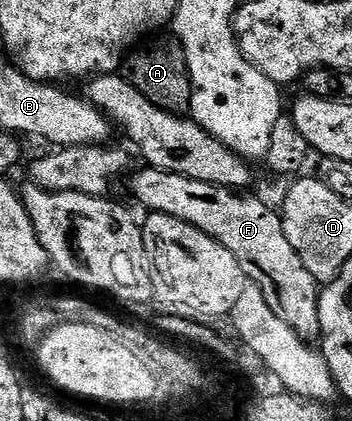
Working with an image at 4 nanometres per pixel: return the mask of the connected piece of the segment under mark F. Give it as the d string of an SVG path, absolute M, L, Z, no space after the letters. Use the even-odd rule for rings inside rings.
M142 169L135 175L132 173L130 178L132 177L131 190L135 193L136 200L144 206L144 211L173 216L205 232L213 240L229 248L229 252L233 252L233 256L237 256L237 260L243 265L243 272L248 279L263 290L269 308L273 308L273 312L277 312L277 316L281 316L281 320L285 320L285 324L289 324L289 328L293 328L306 342L315 344L320 341L319 296L321 286L315 281L313 272L305 268L301 256L297 256L297 251L293 249L293 244L289 244L289 236L285 236L283 220L278 209L270 210L261 199L254 198L251 192L230 190L224 186L205 184L201 180L189 180L189 176L177 176L173 172L164 170Z

